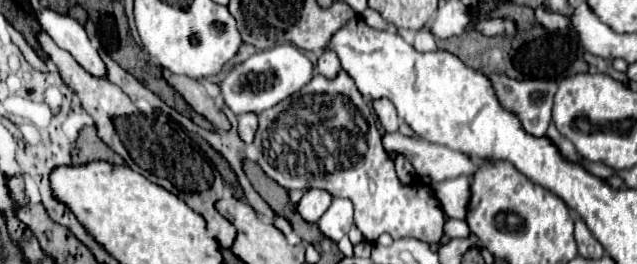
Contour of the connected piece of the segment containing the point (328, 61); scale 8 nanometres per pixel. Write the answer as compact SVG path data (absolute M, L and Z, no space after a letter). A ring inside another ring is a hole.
M323 51L321 53L319 63L317 63L317 71L327 79L335 79L335 75L341 71L339 57L335 55L335 51Z

